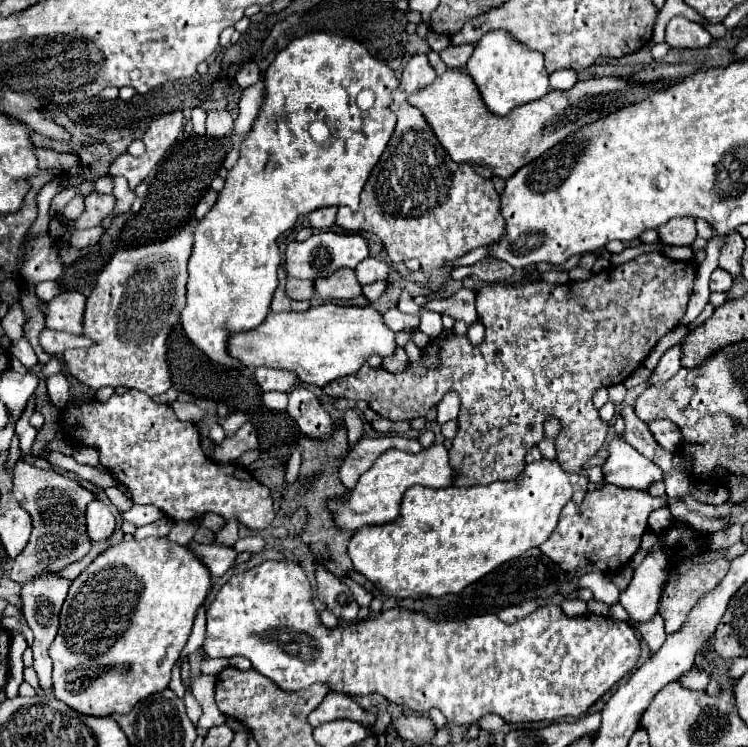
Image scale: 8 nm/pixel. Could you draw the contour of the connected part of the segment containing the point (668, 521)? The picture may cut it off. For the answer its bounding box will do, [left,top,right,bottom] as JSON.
[648,508,674,534]

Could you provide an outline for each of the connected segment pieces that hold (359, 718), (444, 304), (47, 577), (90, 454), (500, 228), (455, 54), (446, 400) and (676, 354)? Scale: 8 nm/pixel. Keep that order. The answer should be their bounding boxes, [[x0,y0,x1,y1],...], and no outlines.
[[308,692,374,728],[424,288,478,326],[20,572,72,690],[74,446,99,467],[336,54,504,282],[442,46,474,68],[438,392,460,424],[650,344,682,382]]

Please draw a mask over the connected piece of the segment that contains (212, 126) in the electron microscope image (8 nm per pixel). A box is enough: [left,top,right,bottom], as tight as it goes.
[206,110,234,138]

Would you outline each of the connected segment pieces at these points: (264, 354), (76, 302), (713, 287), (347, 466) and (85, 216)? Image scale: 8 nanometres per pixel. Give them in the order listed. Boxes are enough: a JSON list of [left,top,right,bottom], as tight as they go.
[[228,302,396,386],[46,292,86,332],[710,268,732,292],[340,436,422,490],[76,192,116,228]]

